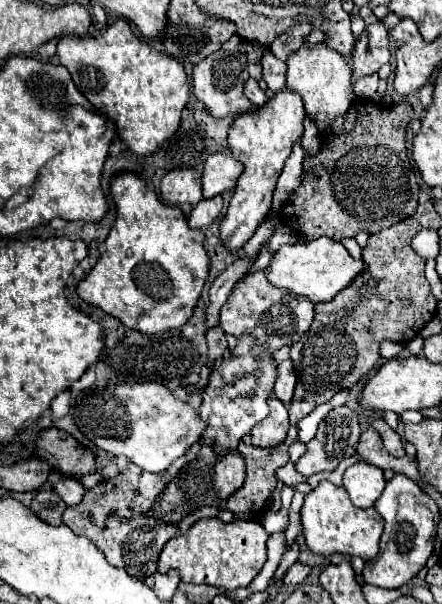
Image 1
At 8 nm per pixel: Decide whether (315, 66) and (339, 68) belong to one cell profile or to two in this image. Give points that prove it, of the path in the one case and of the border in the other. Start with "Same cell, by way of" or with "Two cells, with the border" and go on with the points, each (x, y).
Same cell, by way of (335, 61)

